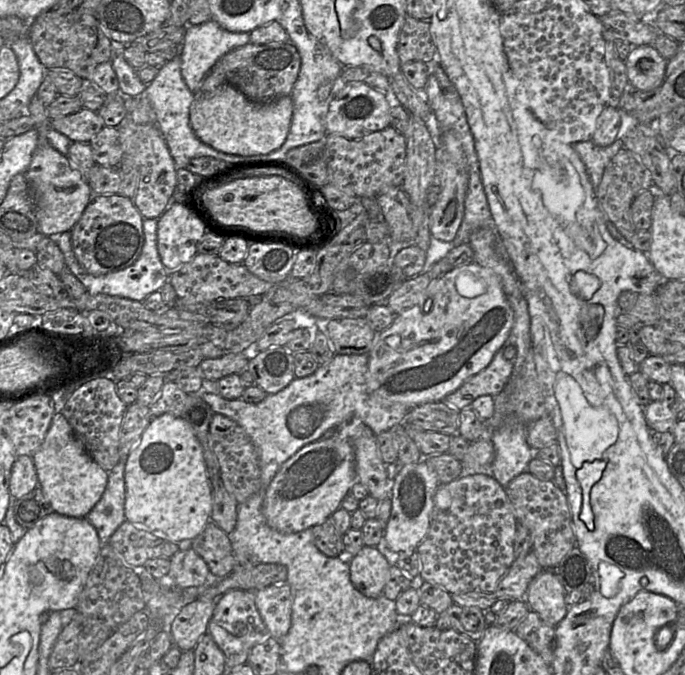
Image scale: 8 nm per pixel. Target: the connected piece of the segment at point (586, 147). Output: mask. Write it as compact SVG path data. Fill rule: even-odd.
M618 134L617 139L606 147L597 146L591 140L572 144L585 165L594 190L598 188L610 160L622 149L624 145L623 139L624 136L619 136Z

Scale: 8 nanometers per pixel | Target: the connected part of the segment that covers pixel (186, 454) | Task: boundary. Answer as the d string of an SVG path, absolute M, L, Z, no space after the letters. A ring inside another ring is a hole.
M166 413L151 419L125 462L126 521L164 532L170 541L194 540L210 521L212 487L202 446L191 425Z

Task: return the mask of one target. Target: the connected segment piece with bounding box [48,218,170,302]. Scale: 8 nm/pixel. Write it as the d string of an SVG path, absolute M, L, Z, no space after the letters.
M143 218L144 245L140 256L131 266L103 275L89 274L82 268L72 249L70 231L48 237L56 242L64 256L67 269L84 285L88 293L91 295L107 294L143 302L153 292L161 290L168 281L168 275L170 273L170 270L167 270L162 264L159 256L157 248L157 222L158 219Z

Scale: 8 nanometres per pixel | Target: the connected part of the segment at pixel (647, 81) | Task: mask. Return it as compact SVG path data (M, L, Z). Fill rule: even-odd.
M652 45L633 47L625 60L630 85L641 91L658 88L664 80L667 63Z

